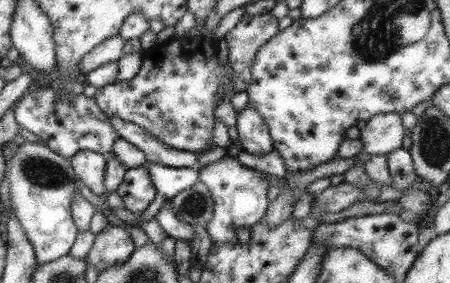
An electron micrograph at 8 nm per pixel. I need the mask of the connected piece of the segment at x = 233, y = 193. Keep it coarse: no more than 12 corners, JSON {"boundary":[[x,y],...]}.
{"boundary":[[233,149],[199,168],[213,201],[213,243],[261,220],[268,182]]}

